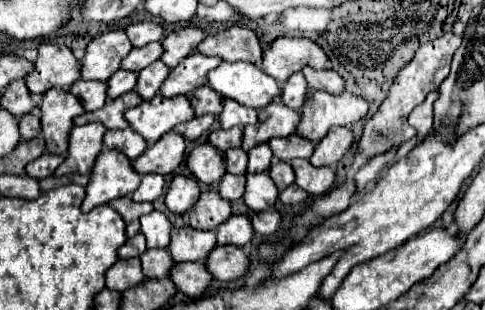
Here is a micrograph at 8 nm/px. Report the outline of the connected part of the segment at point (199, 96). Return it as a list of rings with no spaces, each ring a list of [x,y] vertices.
[[[204,84],[204,86],[196,88],[192,92],[192,96],[188,94],[188,100],[190,100],[196,116],[202,116],[202,114],[214,114],[216,116],[216,112],[220,112],[222,96],[216,90],[212,90],[208,84]]]

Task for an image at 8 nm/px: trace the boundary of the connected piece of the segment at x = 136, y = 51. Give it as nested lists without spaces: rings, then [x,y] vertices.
[[[152,42],[152,44],[146,44],[146,46],[142,46],[142,48],[132,48],[130,54],[122,60],[120,68],[122,68],[122,70],[140,72],[140,68],[146,68],[148,64],[156,62],[162,52],[164,52],[164,50],[162,50],[162,44],[160,44],[160,42]]]

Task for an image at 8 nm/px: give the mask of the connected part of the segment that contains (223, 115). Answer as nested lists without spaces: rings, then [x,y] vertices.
[[[232,98],[222,100],[222,112],[220,112],[220,126],[232,128],[232,126],[246,126],[254,124],[258,118],[258,112],[254,108],[244,108],[242,104],[236,104]]]

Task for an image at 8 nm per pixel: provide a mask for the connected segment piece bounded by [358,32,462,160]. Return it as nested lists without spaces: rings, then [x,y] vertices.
[[[446,32],[444,36],[422,44],[418,48],[418,52],[414,54],[414,58],[396,74],[388,98],[380,104],[380,108],[376,110],[376,114],[364,124],[362,130],[362,138],[358,142],[358,154],[366,156],[368,160],[372,160],[374,156],[380,156],[384,152],[390,152],[392,148],[400,148],[404,142],[408,142],[410,138],[416,136],[416,130],[408,124],[408,114],[412,112],[414,106],[418,106],[428,92],[440,88],[442,80],[448,76],[450,72],[450,62],[452,56],[456,52],[456,48],[460,46],[460,36],[454,36],[452,32]]]

